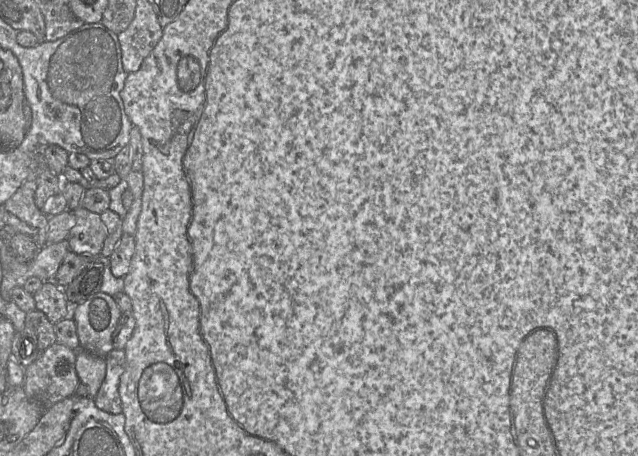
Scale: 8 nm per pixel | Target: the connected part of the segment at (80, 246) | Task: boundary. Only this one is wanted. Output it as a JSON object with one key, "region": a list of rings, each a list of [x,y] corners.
{"region":[[[79,206],[72,211],[73,222],[68,235],[68,248],[76,254],[102,256],[107,230],[98,213]]]}

